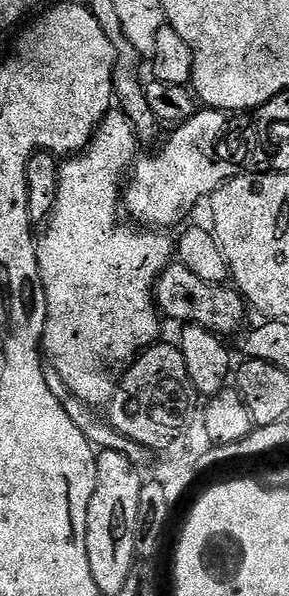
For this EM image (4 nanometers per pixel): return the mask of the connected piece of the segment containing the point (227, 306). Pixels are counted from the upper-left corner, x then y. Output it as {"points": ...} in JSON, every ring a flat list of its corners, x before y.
{"points":[[178,262,168,264,167,269,160,274,154,294,155,307,166,319,168,316,176,320,179,326,196,324,220,338,227,338,230,332,238,333,244,327,243,319,249,313,248,305,234,287,205,282,205,278,197,278,193,270]]}

